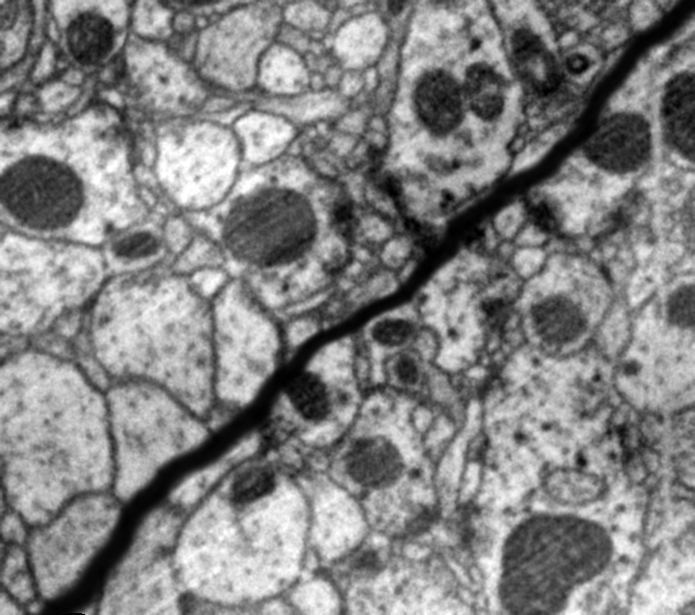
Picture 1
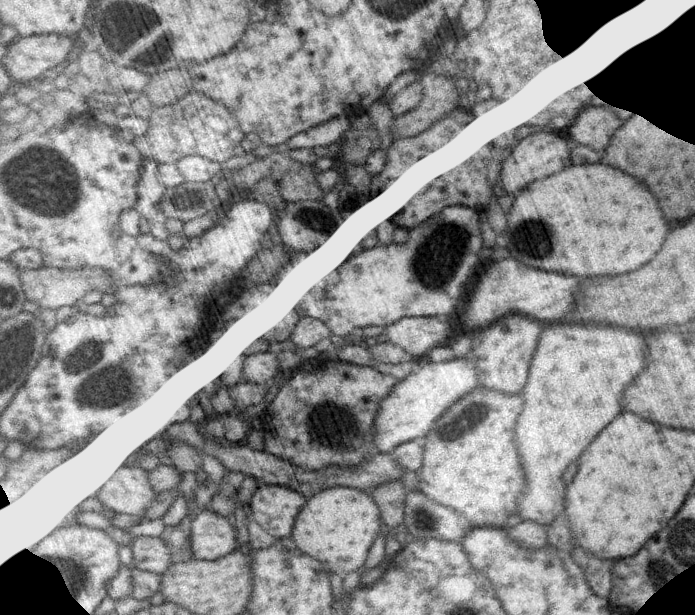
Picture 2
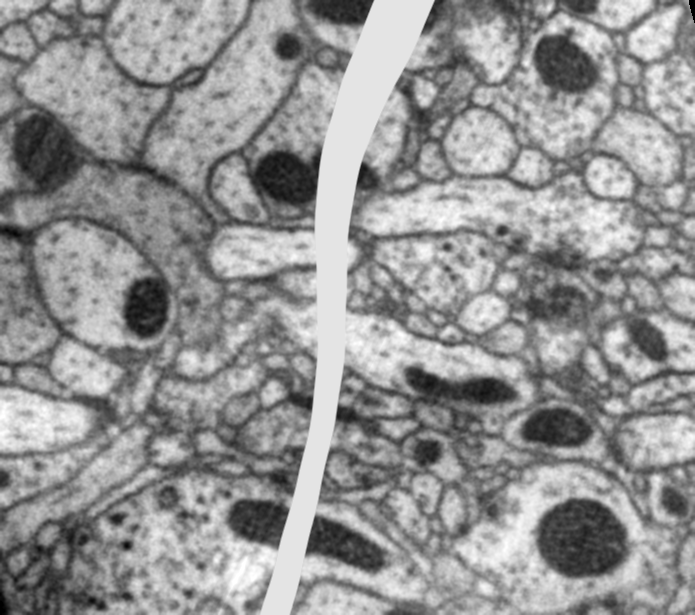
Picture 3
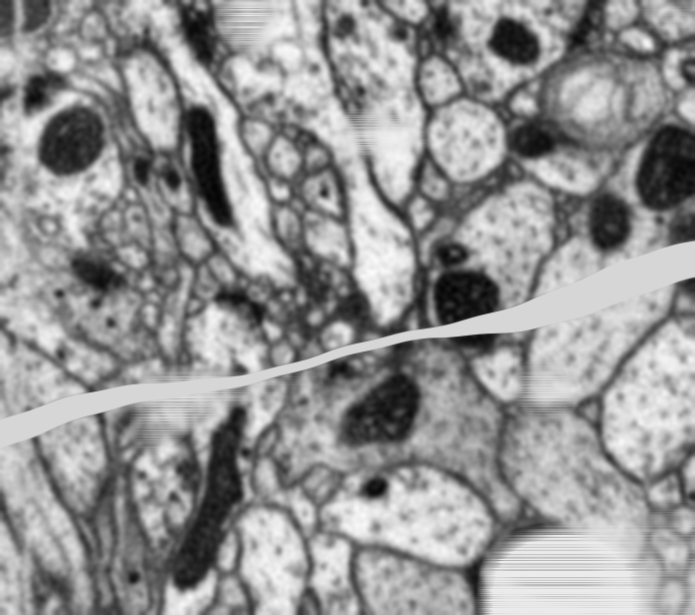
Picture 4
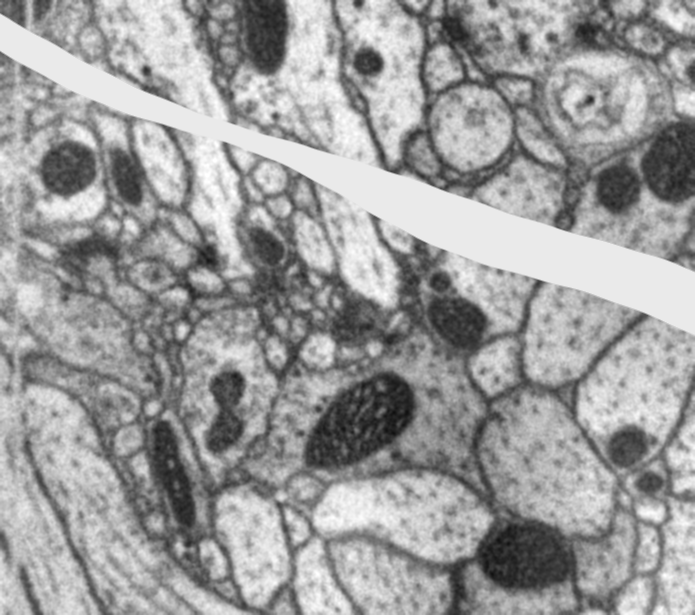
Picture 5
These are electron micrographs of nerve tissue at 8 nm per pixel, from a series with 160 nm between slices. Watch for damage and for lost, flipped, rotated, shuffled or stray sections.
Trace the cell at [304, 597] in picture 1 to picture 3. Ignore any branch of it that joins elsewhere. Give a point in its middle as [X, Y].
[36, 378]

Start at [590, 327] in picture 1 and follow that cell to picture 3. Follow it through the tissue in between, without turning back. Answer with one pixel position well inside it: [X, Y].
[407, 516]

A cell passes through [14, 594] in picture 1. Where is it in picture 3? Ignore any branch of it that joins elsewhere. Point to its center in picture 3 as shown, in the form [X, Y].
[15, 41]

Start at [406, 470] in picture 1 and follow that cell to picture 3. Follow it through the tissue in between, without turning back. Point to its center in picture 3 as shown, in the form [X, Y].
[188, 406]

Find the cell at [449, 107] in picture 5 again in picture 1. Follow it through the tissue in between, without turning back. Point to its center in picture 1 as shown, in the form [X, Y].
[196, 164]

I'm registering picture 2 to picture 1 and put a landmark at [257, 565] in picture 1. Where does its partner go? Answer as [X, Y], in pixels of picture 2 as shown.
[611, 192]

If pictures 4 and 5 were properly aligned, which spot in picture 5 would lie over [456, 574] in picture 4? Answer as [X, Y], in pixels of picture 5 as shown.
[445, 587]

